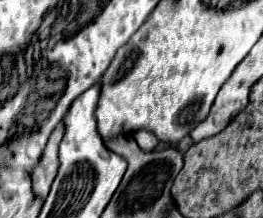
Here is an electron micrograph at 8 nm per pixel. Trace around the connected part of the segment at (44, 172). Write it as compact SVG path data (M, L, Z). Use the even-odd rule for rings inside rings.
M60 123L60 125L52 131L44 153L42 153L38 165L36 165L34 171L32 171L32 191L34 191L42 201L48 197L50 185L52 185L52 181L54 181L54 177L56 177L56 171L58 171L58 143L60 143L62 135L64 135L64 125Z

